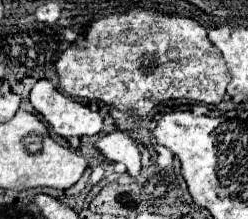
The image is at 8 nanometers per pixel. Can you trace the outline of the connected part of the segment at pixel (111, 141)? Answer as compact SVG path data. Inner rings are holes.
M113 131L109 135L103 135L95 147L109 159L109 161L119 161L127 167L127 173L131 177L139 175L141 169L141 153L137 149L137 143L131 139L129 133L125 131Z

